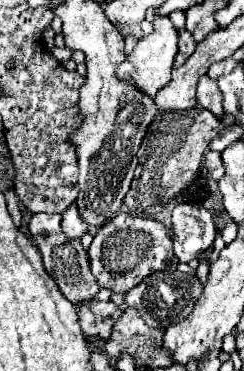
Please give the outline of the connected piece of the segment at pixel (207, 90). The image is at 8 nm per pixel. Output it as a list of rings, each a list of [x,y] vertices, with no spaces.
[[[202,76],[200,78],[200,84],[198,84],[198,92],[196,92],[196,100],[202,108],[208,108],[214,116],[222,118],[224,116],[224,110],[222,110],[222,96],[220,96],[220,90],[218,90],[218,84],[216,80]]]

